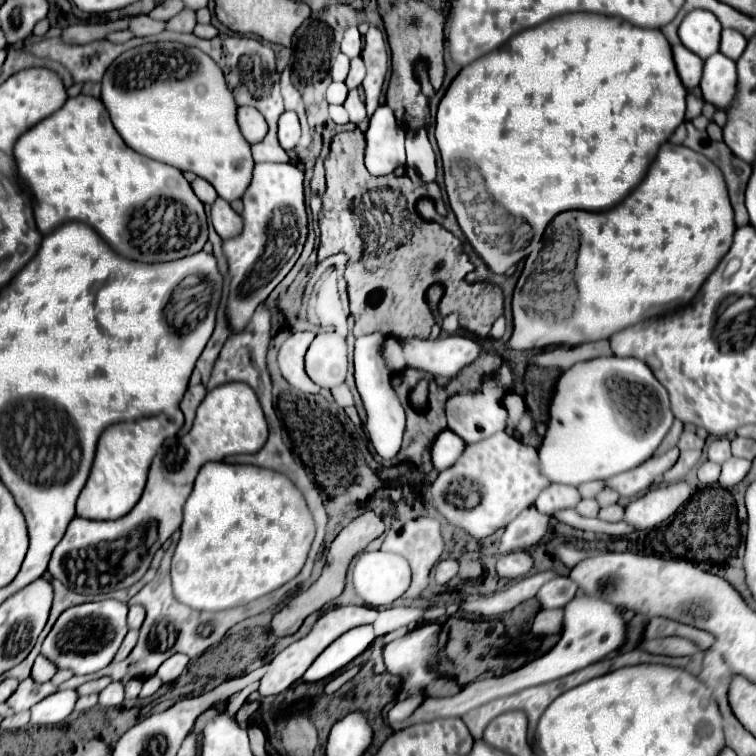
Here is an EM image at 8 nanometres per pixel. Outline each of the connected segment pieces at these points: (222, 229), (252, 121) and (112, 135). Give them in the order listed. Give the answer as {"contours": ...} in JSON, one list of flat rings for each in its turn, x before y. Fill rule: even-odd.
{"contours":[[[217,198,211,204,209,218,211,218,211,224,213,224,215,232,221,238,231,238,231,236,239,234,239,230,243,228,243,220,239,218,237,212,233,212,233,208,223,198]],[[251,106,237,108,237,124,241,128,243,138,249,144,261,142,265,138,265,134,267,134,267,122,265,122,265,118,261,116,259,110,255,110]],[[75,96,75,98,67,98,67,102,51,116,47,116,45,120,41,120,39,124,35,124,33,128,29,128,17,142,15,142,15,160,17,160,17,170,19,176,27,182,27,186,31,188,33,196,37,198,39,206,33,206,35,212,35,222,41,234,49,234,53,228,57,228,59,224,69,222,69,220,79,220,89,224,91,228,95,228,99,232,99,236,121,256,129,258,129,260,137,260,137,262,171,262,171,260,179,260,185,256,191,256,195,252,201,252,201,248,207,242,207,216,205,216,205,208,203,202,193,194,189,182,183,178,183,174,173,168,167,166,163,162,151,160,147,156,137,154,135,150,131,150,121,136,117,134,117,130,113,128,109,114,103,106,103,102,99,98,93,96],[165,196,171,200,181,202,191,214,197,216,197,224,189,226,189,230,185,234,179,236,179,232,175,234,175,238,179,240,161,240,165,236,161,236,161,232,155,232,153,242,145,242,143,250,137,250,137,246,133,246,133,242,123,242,123,230,125,230,125,214,133,208,143,206,149,198,159,198]]]}

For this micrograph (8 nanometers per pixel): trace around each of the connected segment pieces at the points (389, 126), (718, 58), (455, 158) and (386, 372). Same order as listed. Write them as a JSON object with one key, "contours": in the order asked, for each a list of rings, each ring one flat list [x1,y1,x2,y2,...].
{"contours":[[[387,104,375,110,365,136,365,166,373,176,385,176,397,166,405,166,405,132]],[[715,52,705,60,703,66,703,78,701,78,701,90,703,100,711,102,715,108,727,110,731,104,731,98,735,96,737,86,737,72,735,62,721,52]],[[565,14,559,18,551,18,551,22,543,22,531,30,523,30,515,38,507,42,507,48,493,50,483,58,475,60,471,66,465,66,457,78,447,88,445,96,439,102,437,110,437,128,435,138,443,158,445,172,445,188,447,190,463,190,463,206,471,206,471,202,479,202,479,206,487,206,487,202,499,202,499,210,503,214,519,214,531,228,533,238,543,234,547,224,565,210,607,210,619,204,647,174,649,164,653,162,659,146,667,142,667,138,675,132,675,128,683,122,686,112,687,90,675,70,671,46,661,30,637,28,621,18,601,16,601,14]],[[365,334,355,340,355,380,357,380,357,390,361,394,367,420,365,428,369,434,369,440,377,454,381,458,395,458,401,442,403,442,403,432,405,432,405,412,403,406,399,404,395,390,391,388,391,370,385,364,385,358,381,354,385,336,383,334]]]}

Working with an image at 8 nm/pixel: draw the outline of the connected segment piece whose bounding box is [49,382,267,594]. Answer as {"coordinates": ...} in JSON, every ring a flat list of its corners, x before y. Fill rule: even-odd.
{"coordinates":[[233,382,207,392,205,400,197,408,191,432,181,438,169,438,159,448,137,506,123,518,111,522,95,522,75,516,63,540,53,550,49,574,77,594,105,594,135,584,147,572,155,550,159,550,181,526,179,502,183,512,199,468,209,460,223,460,231,454,255,454,265,446,265,442,267,422,251,386]]}

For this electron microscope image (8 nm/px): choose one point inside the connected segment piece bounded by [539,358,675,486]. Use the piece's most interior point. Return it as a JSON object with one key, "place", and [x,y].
{"place":[595,441]}

